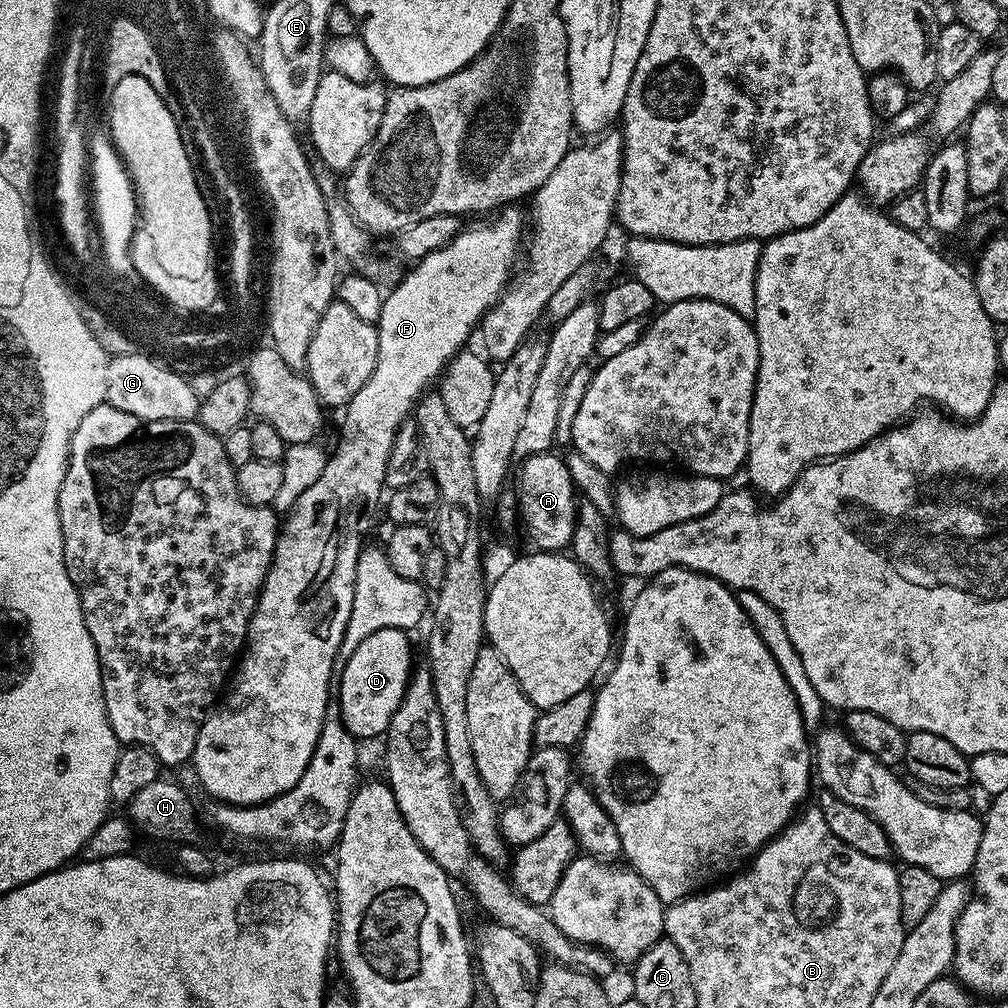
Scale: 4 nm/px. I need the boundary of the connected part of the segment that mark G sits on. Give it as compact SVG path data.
M150 358L114 359L106 368L104 395L107 403L139 420L195 421L200 411L200 399L194 394L187 375L179 376L174 367Z

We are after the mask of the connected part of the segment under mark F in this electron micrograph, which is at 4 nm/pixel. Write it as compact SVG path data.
M515 207L503 209L499 215L500 218L488 228L478 228L476 230L461 231L456 239L448 246L445 251L446 258L443 256L427 256L419 259L413 266L411 274L406 275L402 282L394 291L385 295L383 308L380 311L380 317L376 323L377 336L379 338L378 358L372 376L354 394L354 398L349 400L346 405L348 413L344 416L344 433L340 436L340 441L336 444L336 449L331 449L326 466L318 478L310 487L303 489L296 500L296 505L292 508L292 513L288 516L288 521L281 523L278 528L276 538L276 549L272 555L272 565L264 579L264 588L260 592L260 600L256 603L256 609L252 615L252 620L248 624L248 639L242 649L242 655L235 665L234 671L230 676L230 683L223 693L222 699L209 711L204 725L200 728L198 742L194 746L191 767L196 767L196 776L200 779L200 784L213 796L214 801L223 802L225 805L253 805L262 804L274 797L290 790L300 778L303 771L306 770L307 763L310 762L311 755L314 753L315 744L319 740L319 732L322 730L323 715L326 714L329 689L334 684L334 669L336 664L336 651L339 653L342 648L342 634L346 630L346 622L350 622L350 606L354 606L354 574L358 566L360 550L365 543L364 531L368 528L368 511L380 500L380 491L384 488L384 475L389 475L388 455L392 449L393 438L396 436L397 425L392 424L392 400L397 400L400 404L411 405L420 399L426 391L426 387L432 380L435 381L442 373L447 363L458 353L472 328L483 319L484 313L495 304L505 289L509 281L512 269L510 270L516 250L518 240L522 232L522 218Z

